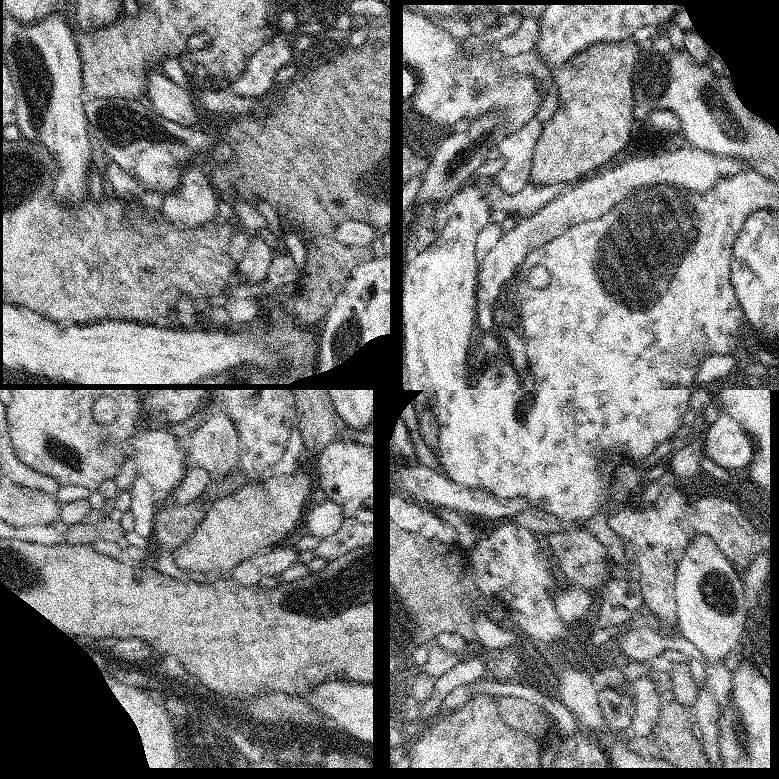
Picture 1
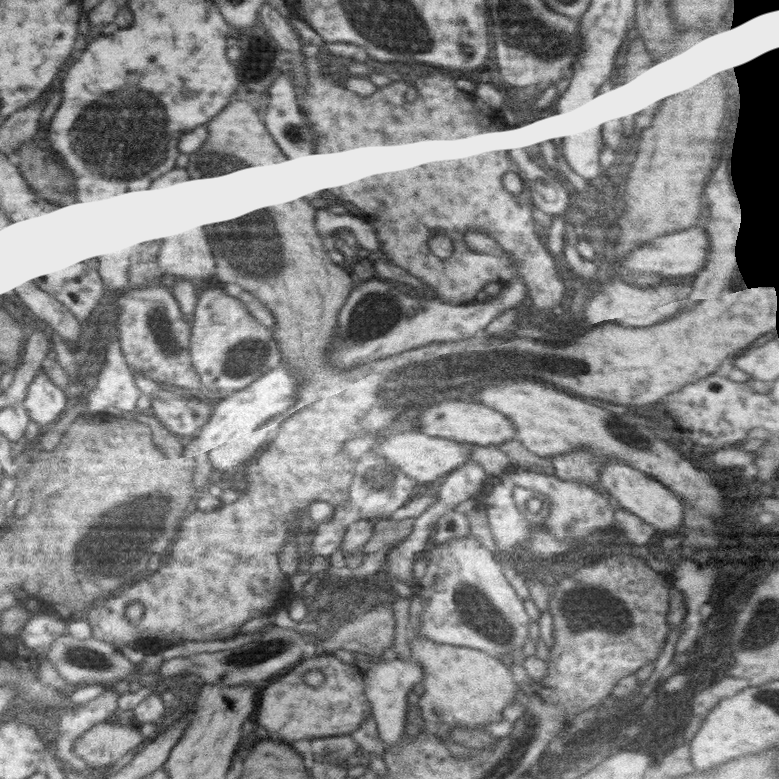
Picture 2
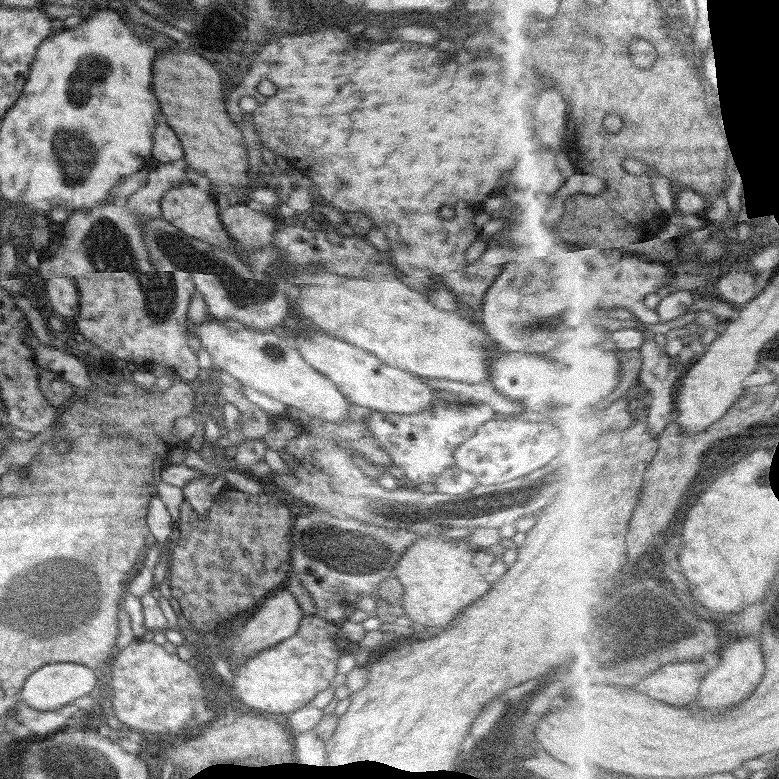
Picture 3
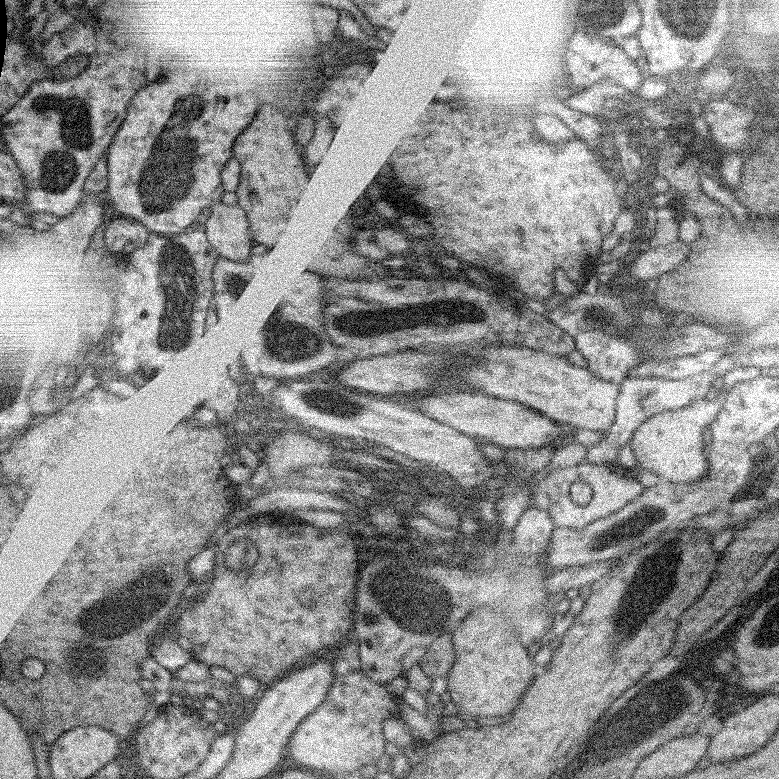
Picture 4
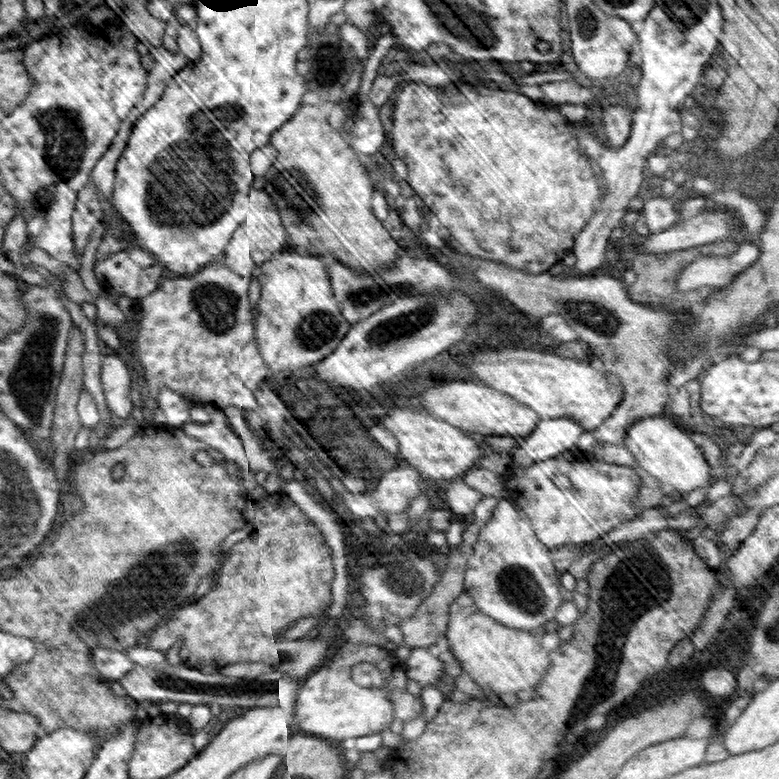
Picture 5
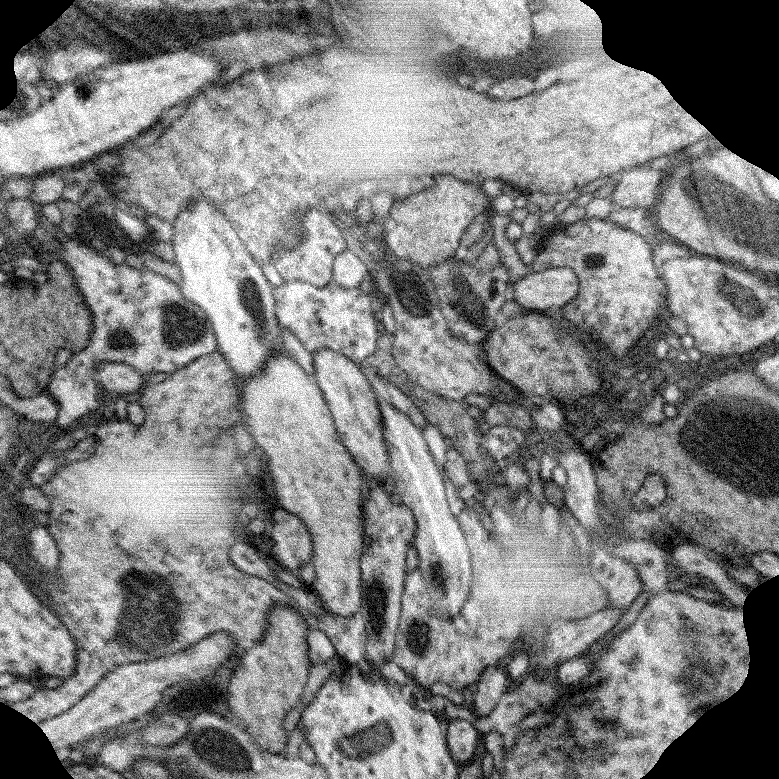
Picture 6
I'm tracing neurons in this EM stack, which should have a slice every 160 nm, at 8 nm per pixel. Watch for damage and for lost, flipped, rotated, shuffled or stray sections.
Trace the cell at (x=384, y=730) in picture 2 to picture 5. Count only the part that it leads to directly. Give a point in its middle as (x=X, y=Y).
(x=422, y=666)

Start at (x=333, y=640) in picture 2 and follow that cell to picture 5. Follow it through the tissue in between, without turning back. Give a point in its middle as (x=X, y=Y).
(x=431, y=621)

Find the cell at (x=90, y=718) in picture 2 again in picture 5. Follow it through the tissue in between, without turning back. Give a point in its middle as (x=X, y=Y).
(x=111, y=771)

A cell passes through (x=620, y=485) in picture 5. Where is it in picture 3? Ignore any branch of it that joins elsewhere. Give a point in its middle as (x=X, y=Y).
(x=504, y=451)

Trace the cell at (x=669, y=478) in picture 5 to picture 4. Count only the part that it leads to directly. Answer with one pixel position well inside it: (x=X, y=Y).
(x=672, y=444)

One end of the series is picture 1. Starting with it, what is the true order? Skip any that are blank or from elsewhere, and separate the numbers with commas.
1, 6, 3, 4, 5, 2

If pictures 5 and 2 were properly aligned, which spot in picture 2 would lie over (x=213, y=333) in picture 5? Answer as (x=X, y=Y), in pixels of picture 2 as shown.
(x=144, y=332)

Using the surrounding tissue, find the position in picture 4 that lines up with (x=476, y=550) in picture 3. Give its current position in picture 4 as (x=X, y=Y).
(x=520, y=609)

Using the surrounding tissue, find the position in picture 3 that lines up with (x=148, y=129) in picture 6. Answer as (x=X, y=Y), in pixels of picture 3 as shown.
(x=674, y=392)

